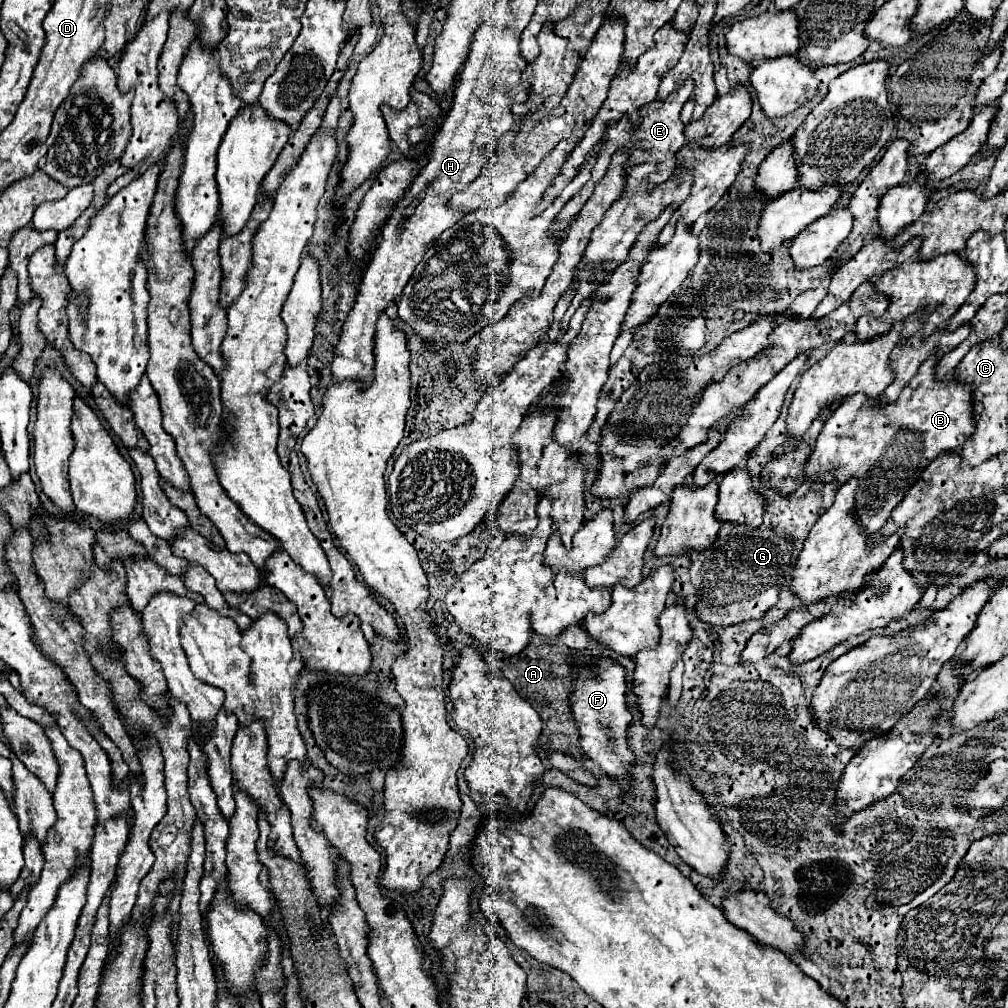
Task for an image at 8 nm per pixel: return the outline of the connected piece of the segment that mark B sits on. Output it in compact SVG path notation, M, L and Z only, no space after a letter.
M937 358L925 360L921 370L905 384L895 404L869 404L861 394L847 398L825 420L815 450L805 464L805 476L815 478L815 482L825 482L829 470L833 472L833 482L839 486L851 478L859 480L855 516L867 536L883 528L893 508L905 498L909 486L917 482L933 458L955 452L975 430L969 384L963 386L955 380L937 382L935 364Z

